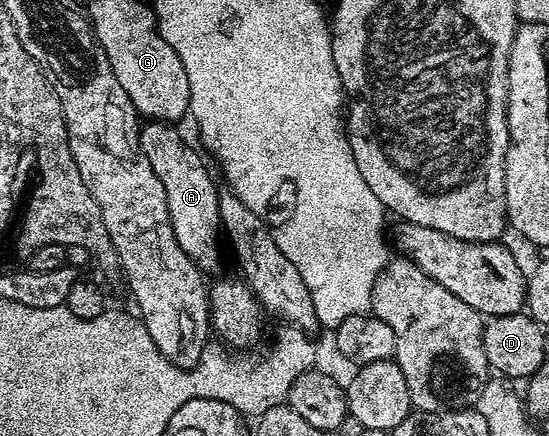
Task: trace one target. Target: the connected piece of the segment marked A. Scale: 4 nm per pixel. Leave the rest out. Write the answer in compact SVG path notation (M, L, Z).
M149 121L141 126L141 146L151 171L159 175L163 191L167 191L167 211L171 215L171 231L179 239L179 247L196 263L202 274L209 275L221 265L223 230L217 195L219 186L213 182L205 161L181 138L178 126L163 121Z

